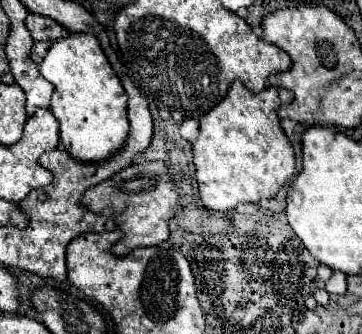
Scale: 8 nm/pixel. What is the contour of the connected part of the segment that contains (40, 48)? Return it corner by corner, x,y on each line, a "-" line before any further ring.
42,40
42,42
36,42
36,44
32,46
32,54
30,54
30,58
34,60
34,64
40,64
40,62
42,62
44,54
48,52
48,48
50,48
50,42
48,42
48,40

